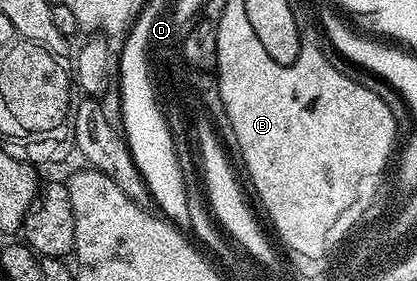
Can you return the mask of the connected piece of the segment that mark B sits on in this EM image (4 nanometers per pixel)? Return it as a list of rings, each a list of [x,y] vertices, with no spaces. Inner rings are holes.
[[[219,16],[218,65],[216,83],[232,132],[240,144],[242,164],[254,185],[256,198],[262,201],[261,209],[274,215],[278,229],[286,240],[306,254],[322,254],[322,242],[326,242],[326,230],[334,226],[334,218],[350,206],[358,182],[366,174],[374,174],[378,166],[389,167],[396,150],[398,122],[390,106],[374,90],[362,82],[353,82],[341,74],[326,59],[313,37],[308,40],[260,40],[258,20],[232,20]],[[280,54],[292,56],[283,64]]]

